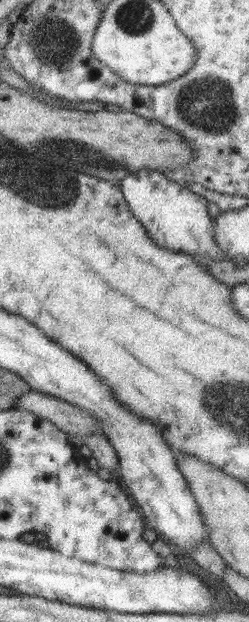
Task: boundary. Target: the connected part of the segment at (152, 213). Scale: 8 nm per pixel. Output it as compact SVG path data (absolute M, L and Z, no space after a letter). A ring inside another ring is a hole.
M139 169L125 175L116 183L131 214L147 231L149 238L162 249L177 251L189 256L226 260L224 253L213 243L213 218L207 213L206 200L186 186L171 181L160 171Z

